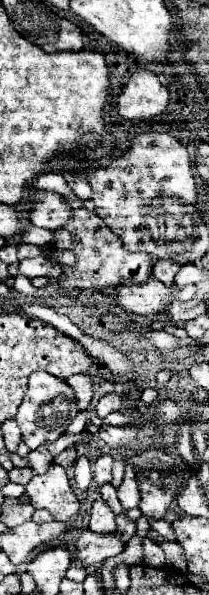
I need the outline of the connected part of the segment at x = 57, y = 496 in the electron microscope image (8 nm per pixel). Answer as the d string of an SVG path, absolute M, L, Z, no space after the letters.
M50 463L44 475L34 475L28 481L26 495L32 499L36 509L48 509L56 521L68 521L80 511L66 469L56 463Z

